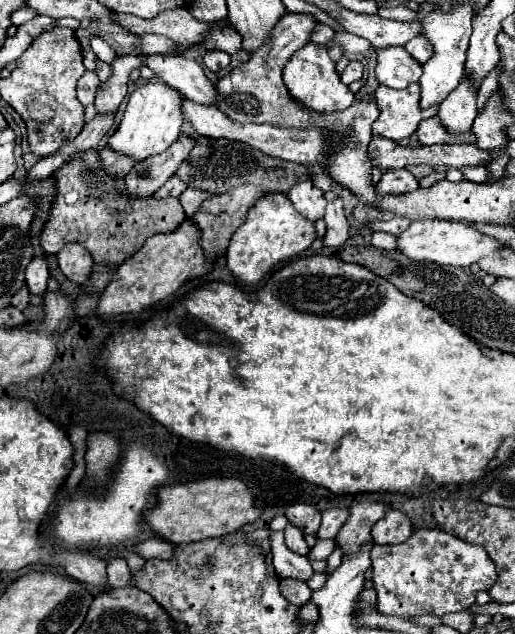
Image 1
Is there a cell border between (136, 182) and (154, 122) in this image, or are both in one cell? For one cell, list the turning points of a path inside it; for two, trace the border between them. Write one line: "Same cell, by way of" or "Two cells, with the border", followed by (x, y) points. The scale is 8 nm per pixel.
Two cells, with the border (134, 161), (143, 161), (149, 156), (167, 151), (167, 148), (170, 148), (171, 144), (175, 143), (180, 134)

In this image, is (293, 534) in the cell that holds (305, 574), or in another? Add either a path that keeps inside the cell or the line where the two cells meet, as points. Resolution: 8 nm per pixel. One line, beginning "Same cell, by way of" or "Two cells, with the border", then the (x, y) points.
Two cells, with the border (284, 531), (284, 539), (287, 548), (289, 548), (289, 550), (292, 550), (293, 552), (296, 552), (297, 554), (307, 557)

